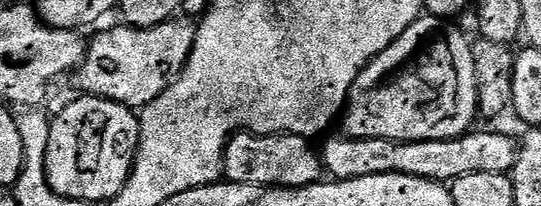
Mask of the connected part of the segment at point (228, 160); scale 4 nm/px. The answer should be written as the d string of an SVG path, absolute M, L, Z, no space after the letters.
M236 133L235 136L228 141L228 145L224 149L224 175L230 183L237 184L255 184L259 187L268 187L268 188L303 188L305 185L318 183L320 181L320 174L323 174L322 159L320 155L315 151L311 152L308 148L310 144L304 137L297 135L282 135L282 136L257 136L252 133Z

